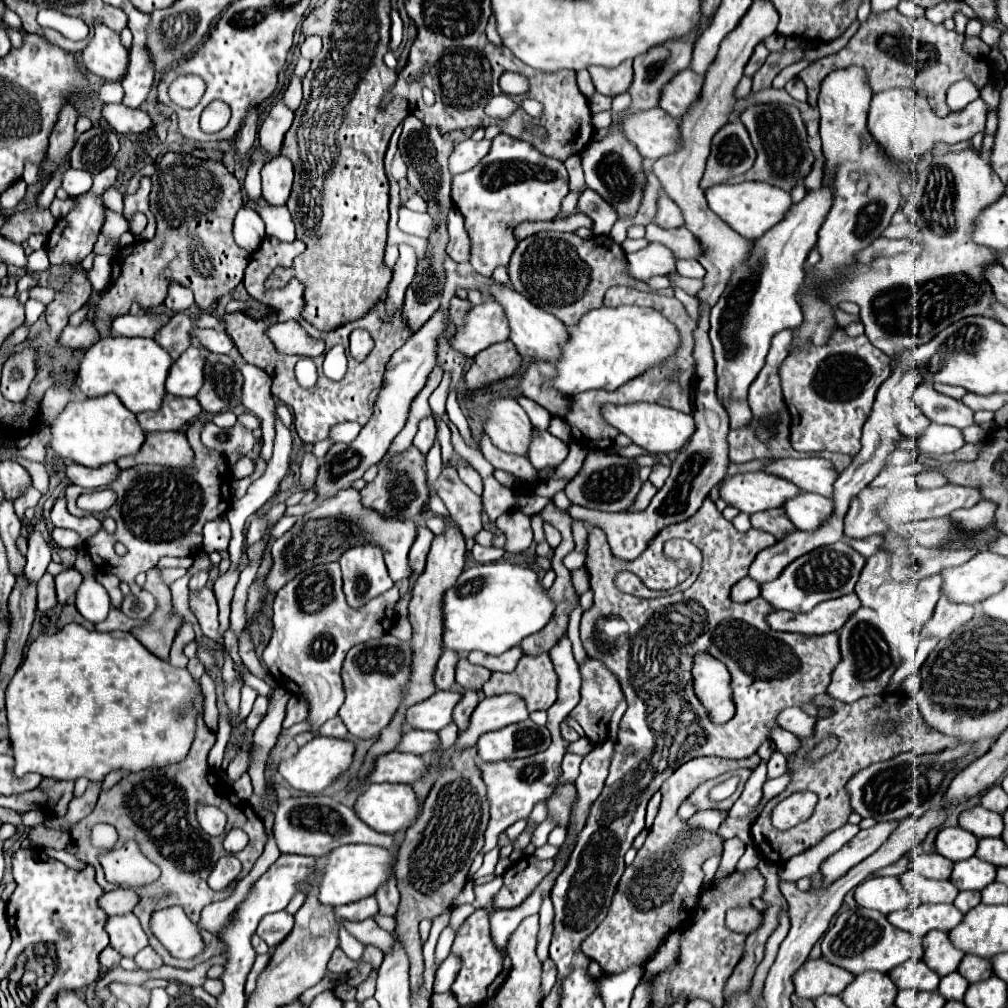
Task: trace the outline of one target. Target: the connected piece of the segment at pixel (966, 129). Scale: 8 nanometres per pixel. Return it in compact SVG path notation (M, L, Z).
M891 88L873 94L871 110L867 118L867 128L871 136L877 140L881 150L889 154L889 158L897 164L919 164L921 158L933 152L935 144L957 144L961 140L971 140L973 134L985 130L987 106L981 98L967 104L957 116L939 118L929 102L921 98L913 88Z

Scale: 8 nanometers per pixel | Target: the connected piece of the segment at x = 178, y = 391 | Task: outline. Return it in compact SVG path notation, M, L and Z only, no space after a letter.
M191 346L185 350L169 370L167 392L173 396L197 396L203 386L203 366L205 358L201 358L199 348Z

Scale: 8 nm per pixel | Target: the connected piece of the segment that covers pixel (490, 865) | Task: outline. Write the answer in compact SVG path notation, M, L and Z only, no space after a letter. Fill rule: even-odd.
M495 847L489 853L484 855L484 860L481 868L473 875L473 880L494 873L495 867L499 860L500 847Z

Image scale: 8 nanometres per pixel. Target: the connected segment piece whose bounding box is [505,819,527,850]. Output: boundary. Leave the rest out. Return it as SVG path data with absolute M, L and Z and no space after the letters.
M524 819L517 820L515 824L511 824L507 830L505 830L505 834L507 834L507 838L511 840L511 844L513 844L513 850L515 850L515 842L517 842L517 838L519 838L519 834L525 830L525 826L527 826L527 822Z

